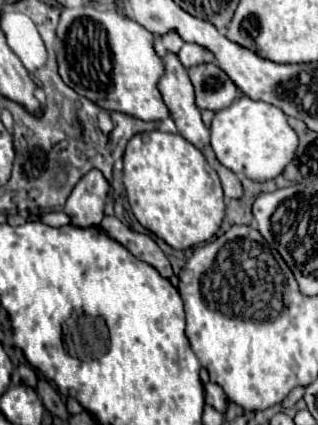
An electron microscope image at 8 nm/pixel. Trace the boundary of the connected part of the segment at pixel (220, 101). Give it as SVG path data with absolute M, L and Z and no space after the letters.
M192 66L188 68L188 78L194 86L196 106L200 110L212 110L218 112L232 104L232 100L238 96L236 88L218 88L218 66Z

